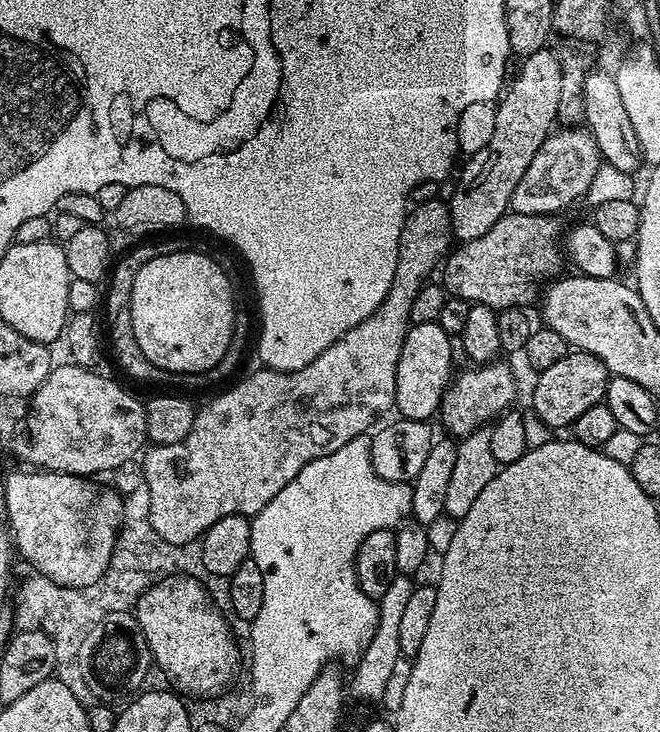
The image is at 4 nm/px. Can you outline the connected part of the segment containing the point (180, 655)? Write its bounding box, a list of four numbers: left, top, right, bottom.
[134,580,236,692]

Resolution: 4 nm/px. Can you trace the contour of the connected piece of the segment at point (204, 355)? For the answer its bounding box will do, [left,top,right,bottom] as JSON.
[128,251,238,374]

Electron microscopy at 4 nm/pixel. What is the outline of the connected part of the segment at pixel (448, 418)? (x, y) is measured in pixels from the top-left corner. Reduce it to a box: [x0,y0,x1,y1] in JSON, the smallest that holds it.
[438,362,516,438]

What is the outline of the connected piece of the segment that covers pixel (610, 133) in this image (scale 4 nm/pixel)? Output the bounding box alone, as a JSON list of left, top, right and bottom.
[582,66,642,174]

